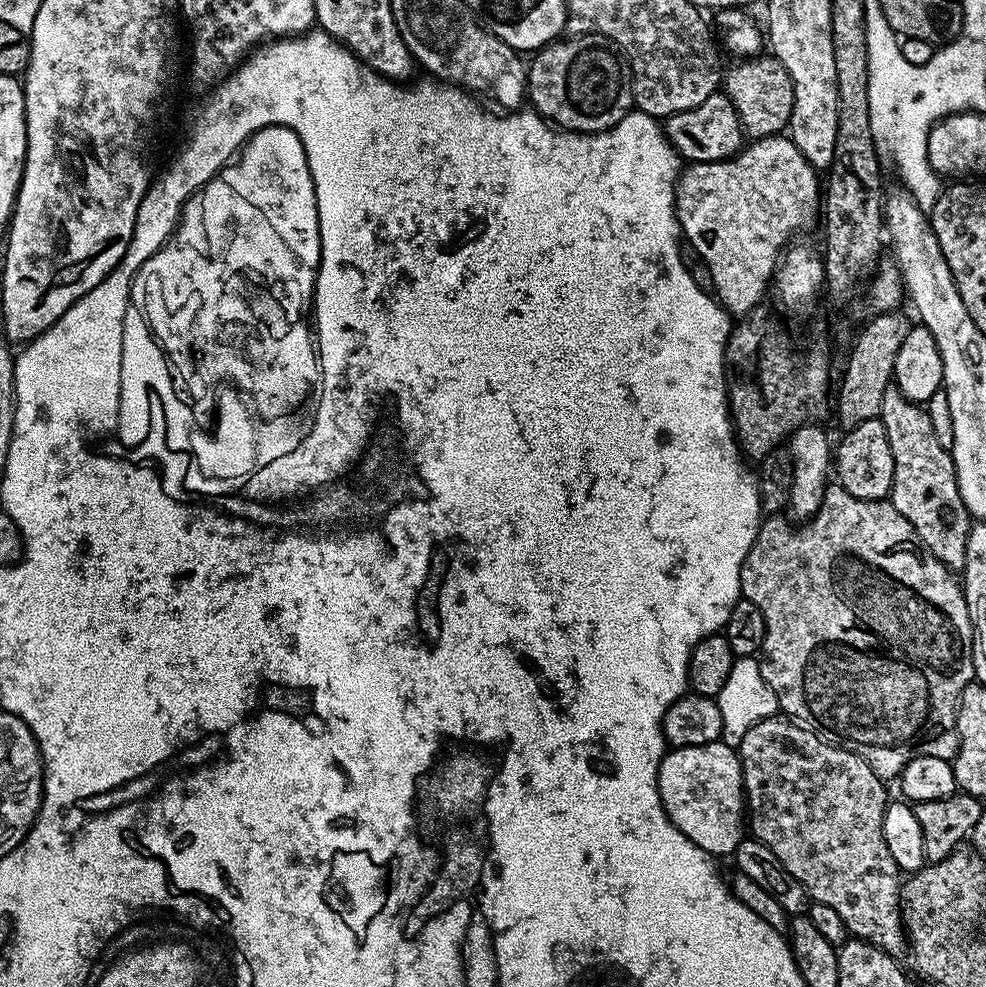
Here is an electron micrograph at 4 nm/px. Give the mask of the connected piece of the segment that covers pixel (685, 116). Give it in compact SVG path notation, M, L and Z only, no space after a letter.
M722 90L710 94L706 102L690 110L682 110L678 114L667 117L662 127L668 140L675 146L676 152L685 161L693 164L728 160L746 144L744 128L734 110L734 102L730 102L730 98Z

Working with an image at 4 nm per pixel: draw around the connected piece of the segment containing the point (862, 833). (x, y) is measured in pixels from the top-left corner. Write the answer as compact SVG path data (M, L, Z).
M777 714L758 722L758 726L750 726L746 730L746 738L742 738L738 745L740 754L740 765L742 766L742 778L744 779L744 799L746 801L746 824L751 835L761 840L770 850L774 850L774 858L802 882L804 889L808 891L809 897L815 902L826 902L826 906L838 910L842 922L846 922L849 933L857 940L869 940L874 946L878 946L887 956L903 957L906 952L906 933L904 931L904 918L902 915L902 873L900 867L890 858L890 849L886 847L886 838L882 834L882 822L884 811L888 809L890 795L886 789L885 781L858 754L854 754L845 748L839 748L837 744L831 744L817 736L815 732L805 728L803 724L795 720Z

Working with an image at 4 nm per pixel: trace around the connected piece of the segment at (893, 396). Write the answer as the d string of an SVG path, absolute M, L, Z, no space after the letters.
M889 386L882 398L879 420L886 426L890 438L890 454L894 458L894 478L890 499L892 504L914 526L918 538L947 568L963 569L966 562L966 538L970 527L970 513L958 490L956 467L951 451L934 434L927 407L907 400L896 387Z

